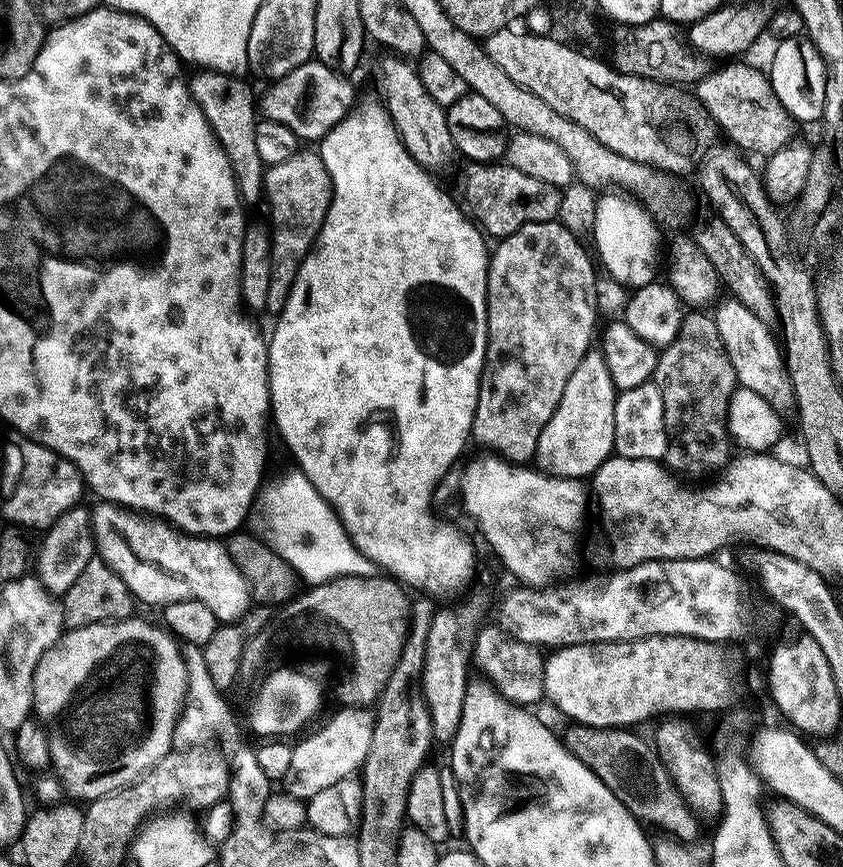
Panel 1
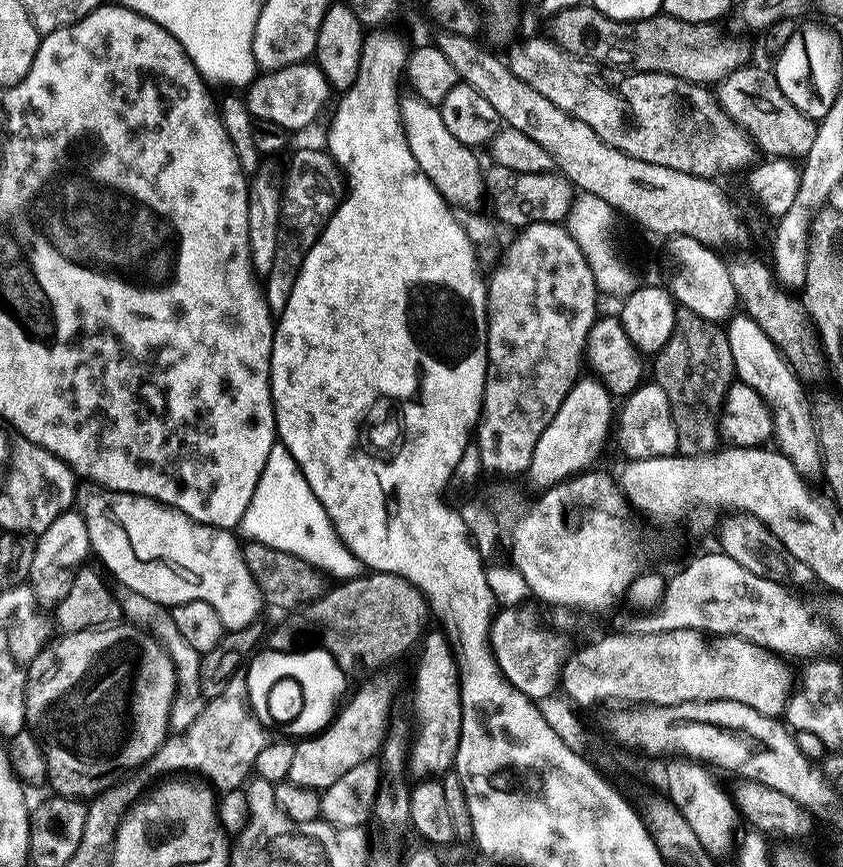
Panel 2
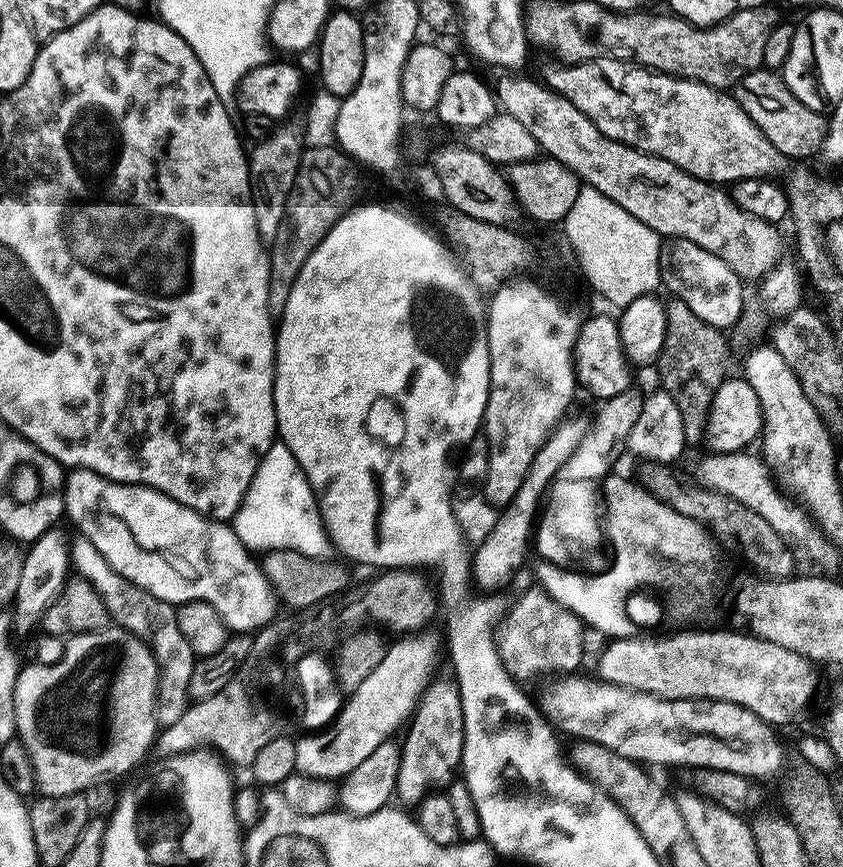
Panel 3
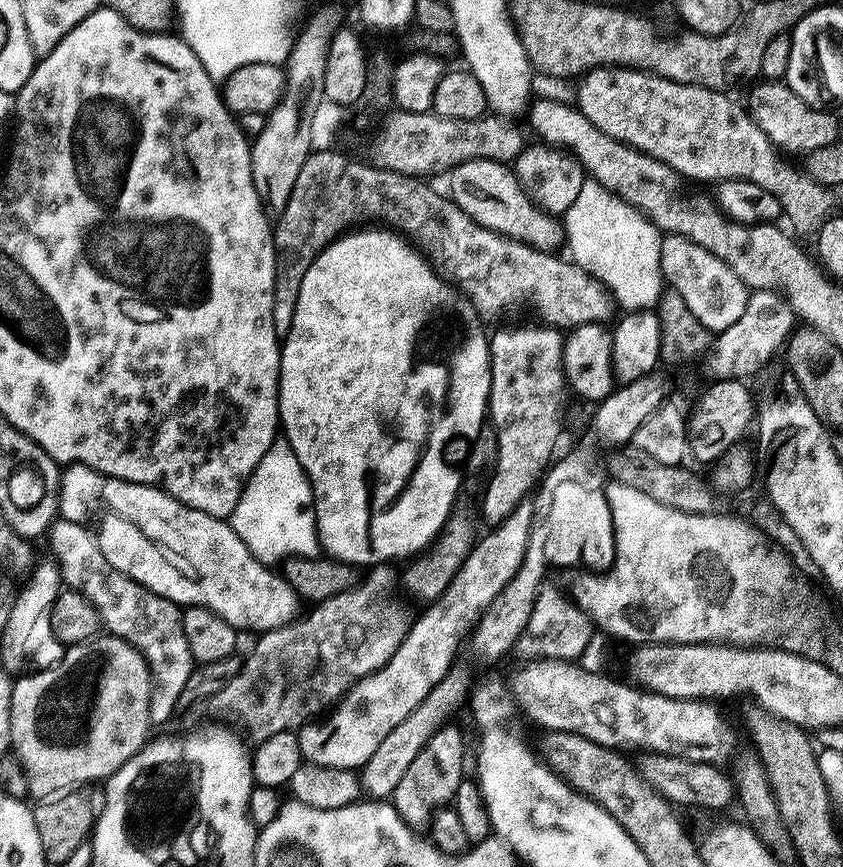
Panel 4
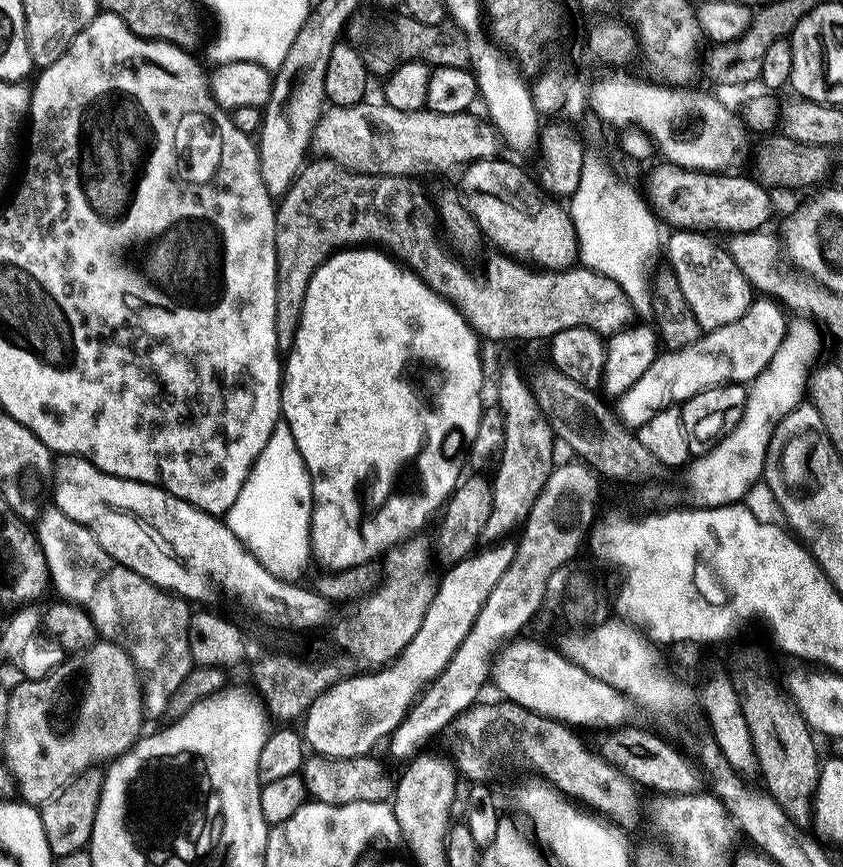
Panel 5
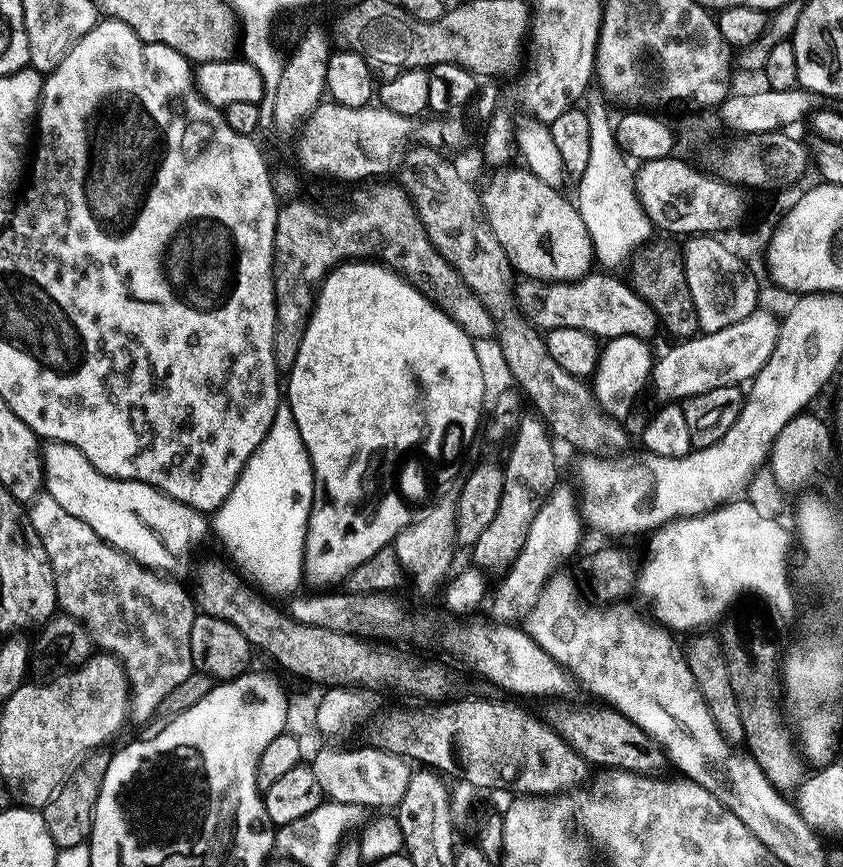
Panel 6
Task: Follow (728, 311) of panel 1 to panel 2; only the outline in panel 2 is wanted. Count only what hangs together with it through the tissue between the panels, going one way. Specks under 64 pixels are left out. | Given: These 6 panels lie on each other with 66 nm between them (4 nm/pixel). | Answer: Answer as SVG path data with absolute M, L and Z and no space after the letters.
M736 314L727 321L726 331L730 342L730 354L734 358L735 375L739 383L755 388L763 396L768 411L772 413L772 430L775 447L793 463L805 478L821 475L822 455L817 436L814 412L808 409L804 397L805 385L799 379L783 354L774 346L772 339L765 334L746 314Z

